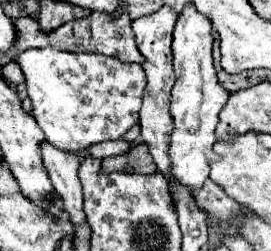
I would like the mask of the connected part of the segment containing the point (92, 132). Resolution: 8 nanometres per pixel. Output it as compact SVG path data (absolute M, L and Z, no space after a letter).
M56 48L26 50L16 58L26 76L28 96L34 104L32 114L46 134L46 140L64 152L80 152L92 144L104 140L122 138L134 124L138 124L138 112L142 106L142 92L146 88L146 74L140 64L120 62L118 58L104 54L74 54Z

